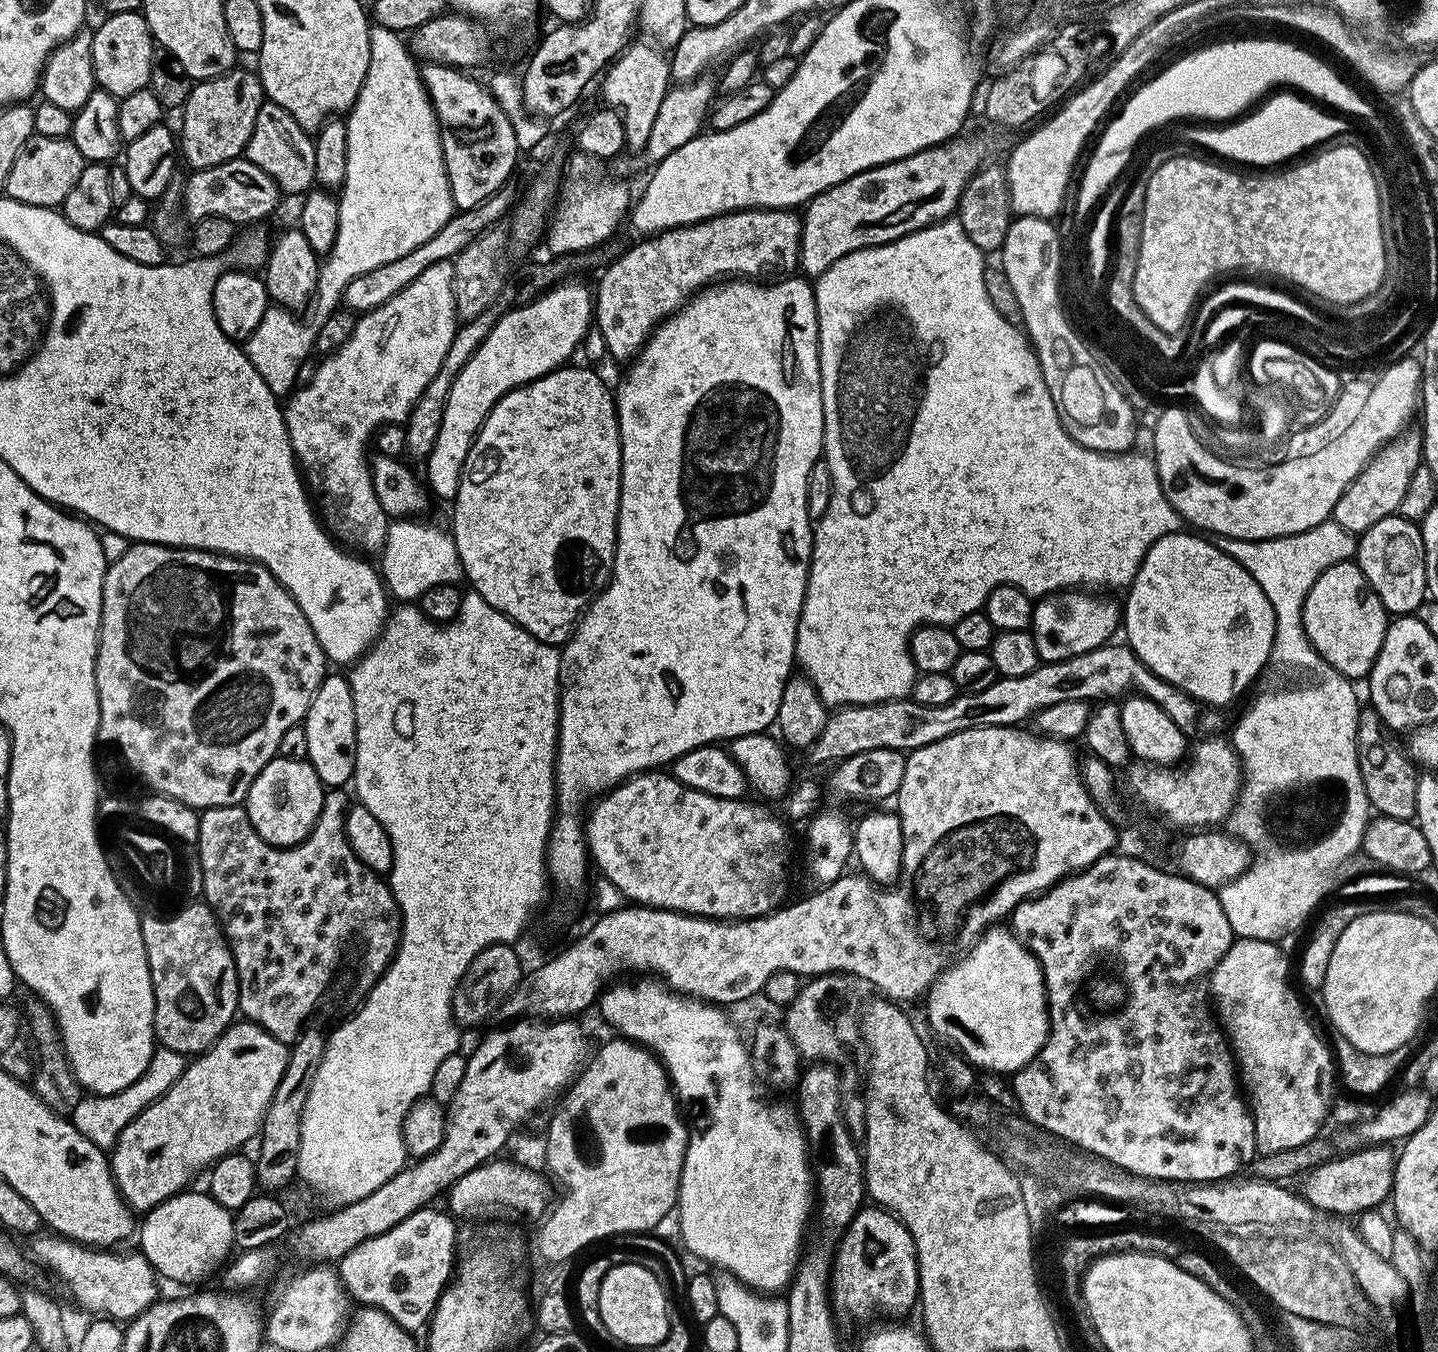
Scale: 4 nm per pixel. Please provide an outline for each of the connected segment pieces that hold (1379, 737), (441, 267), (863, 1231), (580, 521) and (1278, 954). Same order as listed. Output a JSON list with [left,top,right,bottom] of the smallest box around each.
[[1356,706,1418,821],[284,260,458,554],[830,1206,920,1318],[450,366,622,646],[1210,939,1334,1154]]

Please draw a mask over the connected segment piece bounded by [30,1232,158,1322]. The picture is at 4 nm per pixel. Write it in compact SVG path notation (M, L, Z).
M50 1232L35 1235L30 1243L31 1257L70 1287L77 1302L92 1316L127 1322L157 1303L158 1275L141 1251L120 1254L118 1250L92 1249Z

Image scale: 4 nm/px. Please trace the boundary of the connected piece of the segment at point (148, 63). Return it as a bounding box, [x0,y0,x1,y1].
[92,12,154,98]

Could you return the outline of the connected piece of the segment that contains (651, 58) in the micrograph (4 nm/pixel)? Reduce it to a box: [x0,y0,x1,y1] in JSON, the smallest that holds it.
[602,48,670,150]

